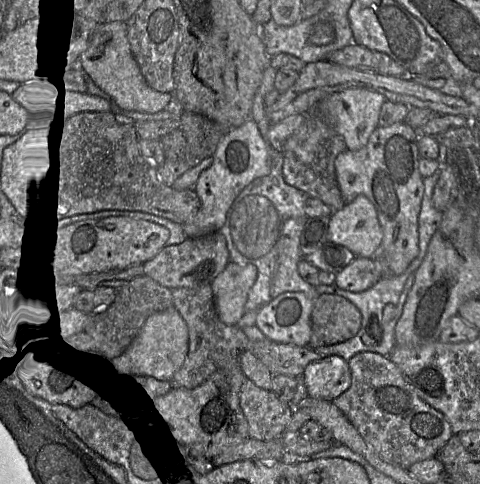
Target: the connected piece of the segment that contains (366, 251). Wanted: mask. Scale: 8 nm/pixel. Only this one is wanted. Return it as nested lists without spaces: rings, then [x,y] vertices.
[[[363,194],[330,216],[327,240],[348,248],[356,257],[378,255],[382,239],[376,208]]]

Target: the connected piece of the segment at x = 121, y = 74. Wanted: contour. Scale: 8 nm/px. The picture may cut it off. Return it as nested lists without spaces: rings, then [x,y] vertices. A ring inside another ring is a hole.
[[[104,21],[93,31],[85,50],[81,54],[86,74],[105,93],[125,110],[156,113],[166,109],[172,93],[159,92],[146,82],[140,67],[134,59],[127,37],[124,21]]]

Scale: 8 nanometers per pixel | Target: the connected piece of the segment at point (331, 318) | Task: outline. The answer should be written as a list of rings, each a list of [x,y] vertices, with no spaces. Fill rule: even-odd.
[[[319,294],[311,311],[310,348],[334,345],[357,335],[361,312],[348,299],[336,294]]]

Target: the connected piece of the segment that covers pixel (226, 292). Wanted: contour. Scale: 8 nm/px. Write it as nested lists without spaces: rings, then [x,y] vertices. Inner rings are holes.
[[[229,262],[211,282],[218,318],[227,325],[237,325],[245,313],[248,292],[257,278],[253,264],[239,265]]]

